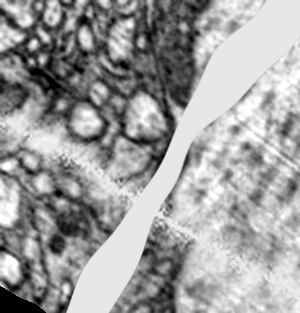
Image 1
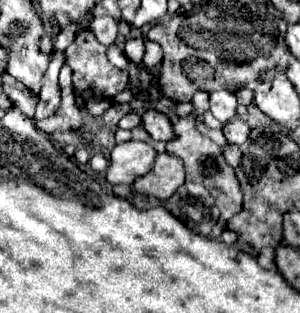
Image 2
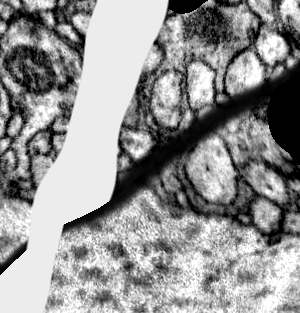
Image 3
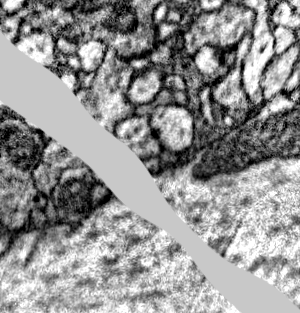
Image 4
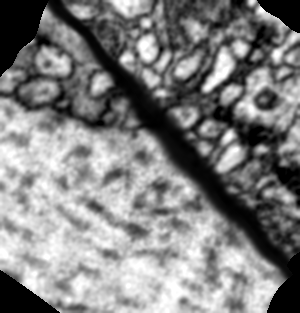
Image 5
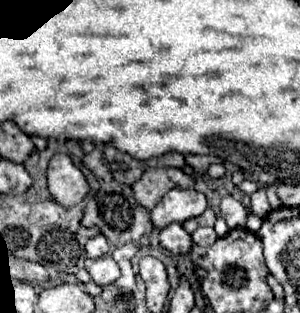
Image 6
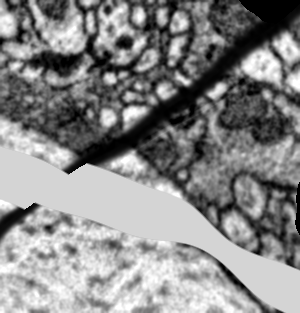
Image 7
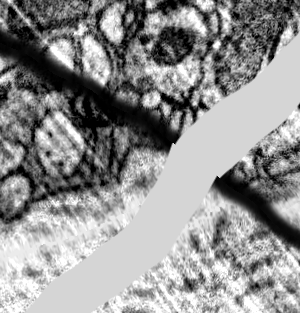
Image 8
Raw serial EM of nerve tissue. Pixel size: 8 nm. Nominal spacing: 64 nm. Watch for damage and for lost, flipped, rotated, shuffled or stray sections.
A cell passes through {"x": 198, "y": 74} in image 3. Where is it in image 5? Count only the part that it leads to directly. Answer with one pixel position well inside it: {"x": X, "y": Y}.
{"x": 165, "y": 59}

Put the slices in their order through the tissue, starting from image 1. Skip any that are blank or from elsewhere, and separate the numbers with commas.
1, 4, 2, 7, 5, 6, 8, 3

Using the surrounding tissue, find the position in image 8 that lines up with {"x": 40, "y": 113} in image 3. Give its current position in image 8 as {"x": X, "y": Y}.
{"x": 171, "y": 84}

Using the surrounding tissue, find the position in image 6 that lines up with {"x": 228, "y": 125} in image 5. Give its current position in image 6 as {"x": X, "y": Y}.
{"x": 214, "y": 241}

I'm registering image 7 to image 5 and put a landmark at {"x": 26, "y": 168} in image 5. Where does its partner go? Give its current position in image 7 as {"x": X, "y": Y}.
{"x": 180, "y": 289}

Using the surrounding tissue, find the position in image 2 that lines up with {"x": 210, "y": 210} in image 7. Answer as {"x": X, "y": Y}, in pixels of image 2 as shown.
{"x": 262, "y": 252}

